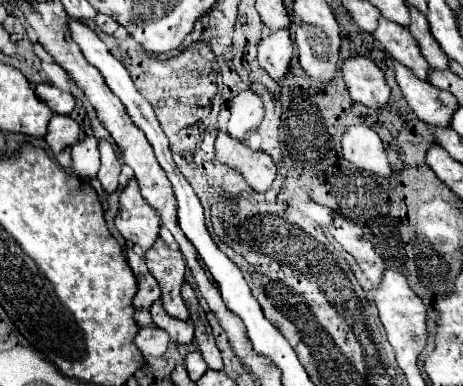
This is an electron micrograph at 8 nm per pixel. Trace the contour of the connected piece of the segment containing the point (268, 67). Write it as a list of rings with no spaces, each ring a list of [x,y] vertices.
[[[288,30],[264,34],[258,44],[258,62],[274,82],[282,82],[290,72],[292,40]]]

